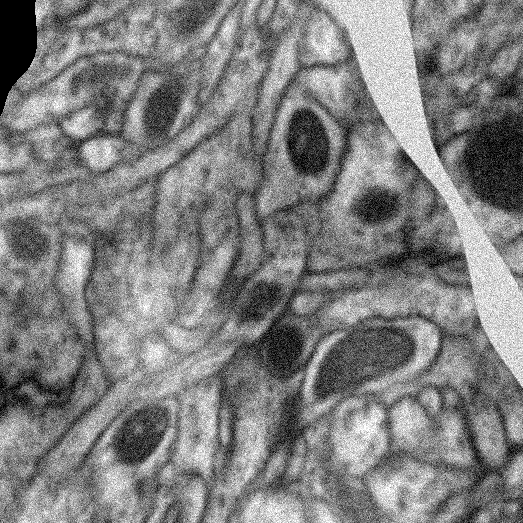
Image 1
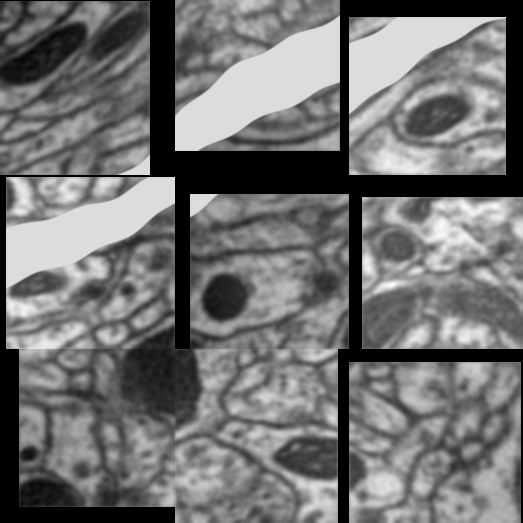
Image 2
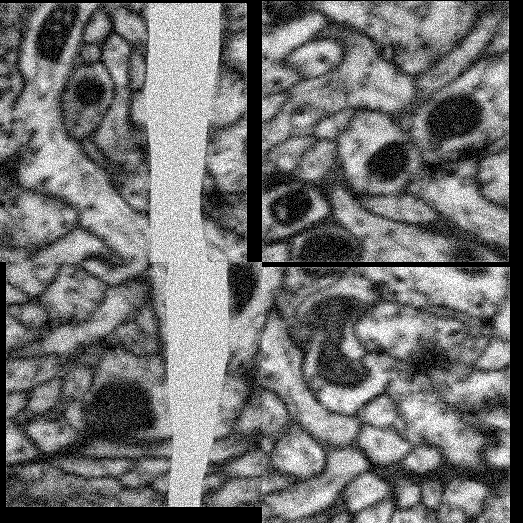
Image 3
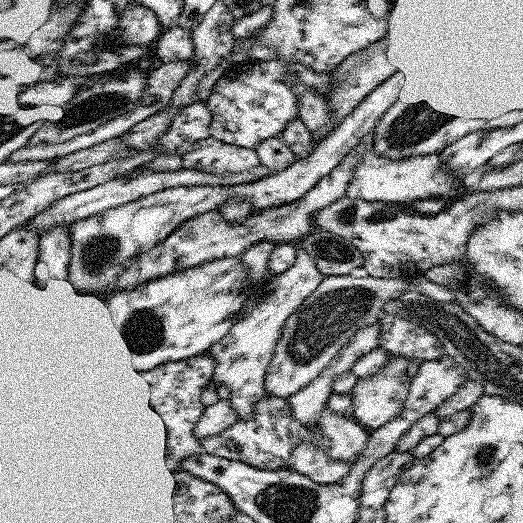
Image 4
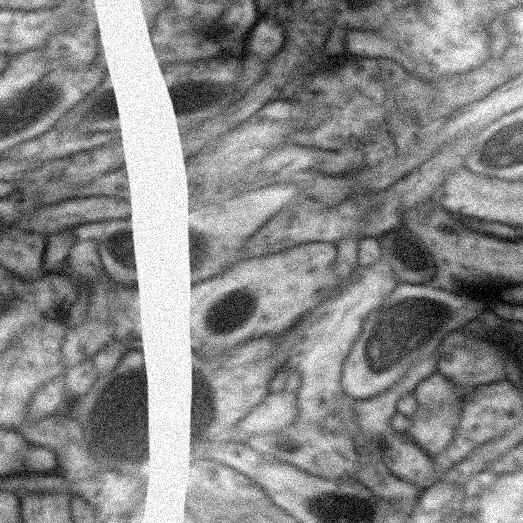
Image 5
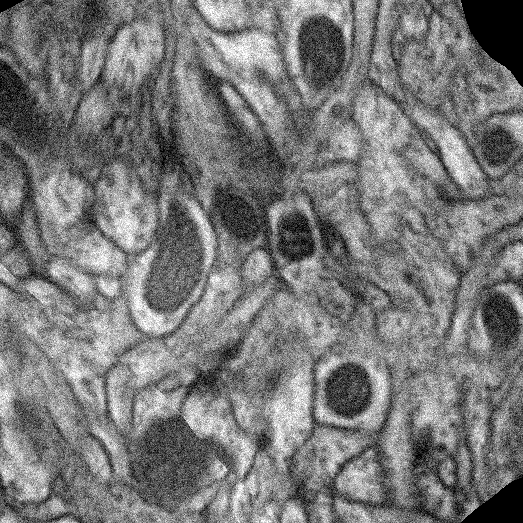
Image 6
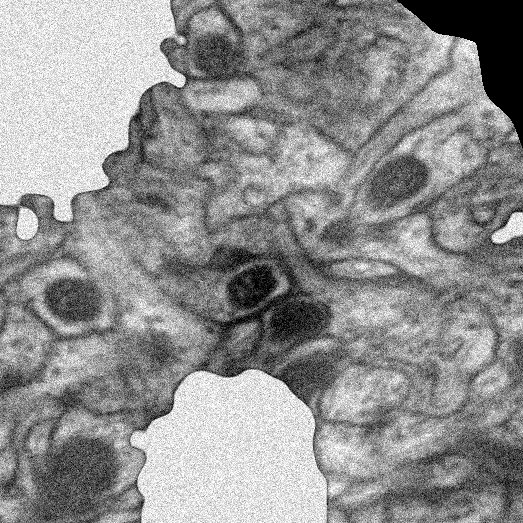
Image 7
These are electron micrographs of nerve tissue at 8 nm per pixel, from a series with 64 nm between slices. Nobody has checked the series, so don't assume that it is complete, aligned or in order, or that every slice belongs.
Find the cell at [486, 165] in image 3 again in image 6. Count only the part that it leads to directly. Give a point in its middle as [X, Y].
[223, 11]

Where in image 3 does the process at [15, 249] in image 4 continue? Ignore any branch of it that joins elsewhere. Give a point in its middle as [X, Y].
[31, 276]

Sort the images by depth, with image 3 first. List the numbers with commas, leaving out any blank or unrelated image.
3, 7, 6, 1, 5, 4, 2

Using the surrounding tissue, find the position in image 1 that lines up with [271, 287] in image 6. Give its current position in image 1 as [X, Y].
[317, 278]

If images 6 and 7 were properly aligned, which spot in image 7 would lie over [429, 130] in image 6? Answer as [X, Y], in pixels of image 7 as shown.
[270, 108]

